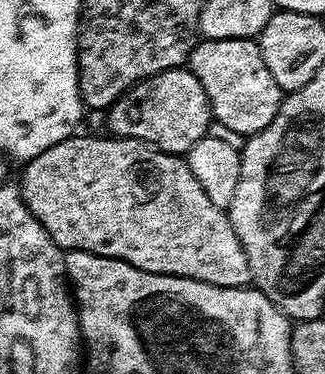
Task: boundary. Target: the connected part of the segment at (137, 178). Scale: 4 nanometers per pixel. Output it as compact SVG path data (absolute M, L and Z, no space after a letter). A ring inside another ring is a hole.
M73 136L46 148L38 156L31 158L29 162L23 163L24 170L18 177L18 185L22 192L22 200L26 208L46 228L46 232L58 244L61 250L81 250L87 254L97 254L103 258L117 258L126 264L130 264L139 270L154 272L155 274L173 274L179 278L193 278L202 280L206 284L218 284L226 288L238 288L239 286L248 286L252 282L252 273L250 264L246 260L246 252L230 224L227 213L221 207L210 204L210 196L202 192L202 184L194 176L194 172L188 167L187 161L179 154L167 154L165 150L158 150L155 146L148 145L147 142L140 142L137 138L118 138L107 136L108 138L80 138Z

